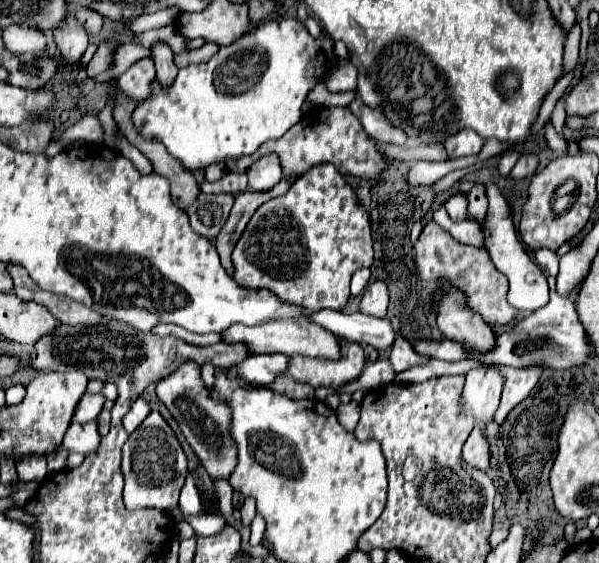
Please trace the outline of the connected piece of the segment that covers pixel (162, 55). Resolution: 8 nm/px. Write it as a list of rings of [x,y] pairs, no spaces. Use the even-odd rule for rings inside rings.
[[[156,44],[152,48],[154,52],[154,64],[156,64],[156,72],[158,72],[158,82],[162,88],[170,88],[172,86],[172,80],[176,78],[176,72],[178,68],[174,66],[174,60],[172,60],[172,50],[166,46],[166,44]]]

